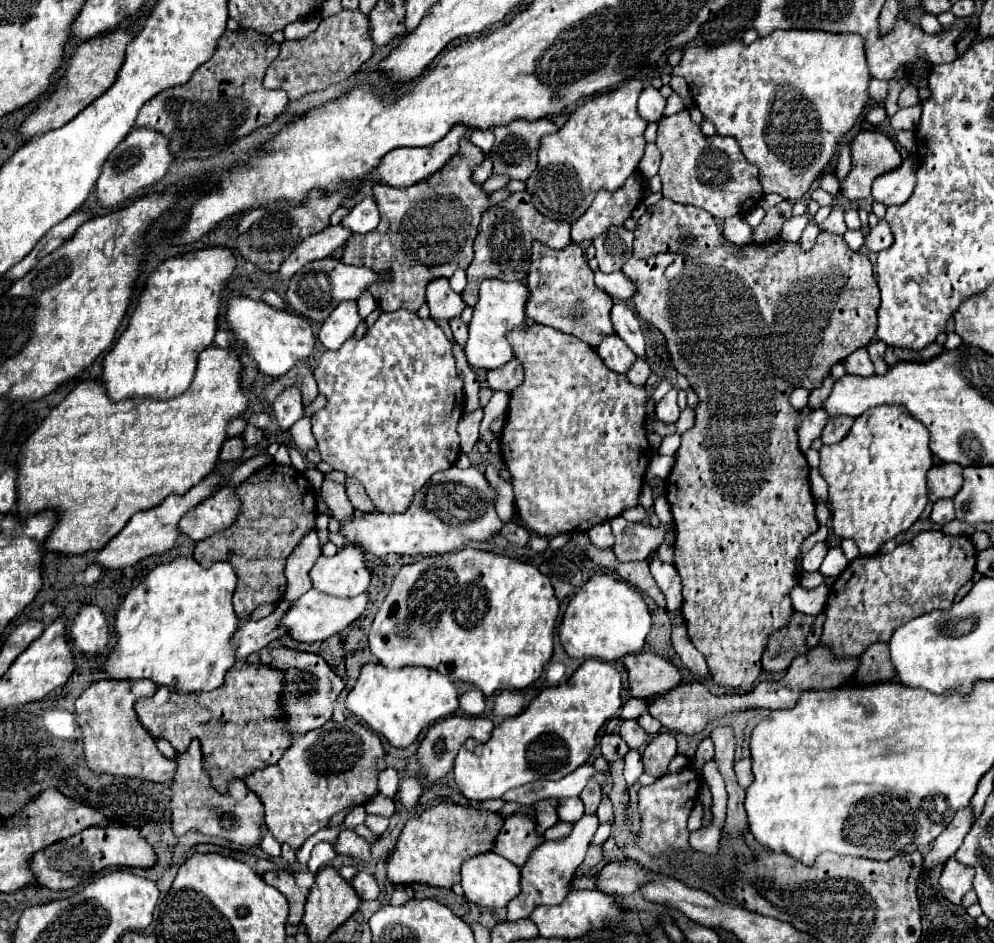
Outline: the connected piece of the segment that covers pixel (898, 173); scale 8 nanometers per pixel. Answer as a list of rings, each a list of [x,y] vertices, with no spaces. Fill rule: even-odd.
[[[908,157],[896,171],[884,173],[874,181],[872,197],[874,201],[884,203],[886,207],[900,205],[908,201],[908,197],[912,195],[914,181],[916,181],[916,157]]]

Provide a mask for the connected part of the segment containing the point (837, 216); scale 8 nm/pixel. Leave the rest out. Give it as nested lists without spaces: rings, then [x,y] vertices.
[[[834,203],[832,205],[832,213],[828,215],[828,219],[824,221],[824,231],[828,233],[836,233],[836,235],[844,235],[846,233],[846,223],[844,223],[844,207],[842,203]]]

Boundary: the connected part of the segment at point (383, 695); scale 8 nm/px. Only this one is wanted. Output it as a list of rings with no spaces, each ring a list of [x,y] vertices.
[[[368,663],[346,697],[346,709],[368,723],[374,733],[384,735],[392,747],[412,745],[424,727],[450,717],[458,707],[456,685],[428,667],[388,669],[380,663]]]

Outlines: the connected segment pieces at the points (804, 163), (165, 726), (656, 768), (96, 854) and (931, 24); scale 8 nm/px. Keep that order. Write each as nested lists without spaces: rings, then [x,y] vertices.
[[[804,29],[774,31],[768,37],[760,37],[752,45],[744,45],[742,41],[732,41],[732,43],[718,45],[718,47],[712,47],[712,49],[706,49],[706,47],[688,47],[688,49],[684,49],[682,63],[672,69],[672,75],[680,75],[680,77],[686,79],[686,83],[690,87],[690,93],[692,93],[694,105],[700,109],[700,113],[704,115],[704,119],[708,119],[708,121],[714,123],[716,133],[718,135],[734,137],[738,141],[744,157],[752,165],[758,167],[758,171],[760,171],[760,183],[764,187],[764,193],[778,193],[784,199],[800,199],[802,195],[806,195],[810,191],[812,183],[830,167],[830,163],[834,161],[834,157],[838,153],[838,145],[850,133],[850,129],[856,125],[856,121],[860,119],[864,107],[870,101],[868,83],[872,79],[872,75],[868,71],[868,65],[866,65],[866,57],[864,57],[864,39],[860,35],[834,35],[834,33],[826,33],[826,31],[804,31]]]
[[[242,665],[242,667],[232,667],[228,669],[224,683],[218,687],[218,701],[210,701],[210,705],[204,709],[190,705],[186,697],[180,697],[180,701],[172,701],[172,691],[170,689],[158,689],[152,697],[138,699],[134,709],[138,715],[138,721],[142,727],[154,737],[154,739],[168,739],[176,753],[184,753],[190,745],[192,739],[198,739],[202,743],[202,753],[204,753],[204,763],[206,769],[212,777],[212,785],[220,793],[228,793],[228,783],[234,779],[246,779],[252,775],[256,769],[274,765],[284,749],[292,743],[292,733],[284,729],[284,713],[280,713],[280,689],[284,689],[284,677],[280,677],[278,669],[270,669],[266,665]]]
[[[658,733],[644,749],[644,771],[648,775],[664,775],[668,769],[668,763],[676,755],[676,739],[672,733]]]
[[[110,825],[106,829],[100,829],[100,827],[84,829],[78,835],[72,835],[68,839],[62,839],[58,843],[38,851],[30,863],[30,869],[42,887],[48,887],[52,891],[62,891],[62,889],[74,889],[74,887],[82,885],[84,881],[90,881],[98,871],[102,871],[106,867],[150,869],[156,865],[156,859],[158,857],[154,853],[154,849],[148,845],[146,839],[140,837],[136,827]]]
[[[925,13],[922,16],[920,20],[920,26],[922,30],[927,34],[933,35],[942,32],[942,26],[938,22],[937,17],[928,13]]]

